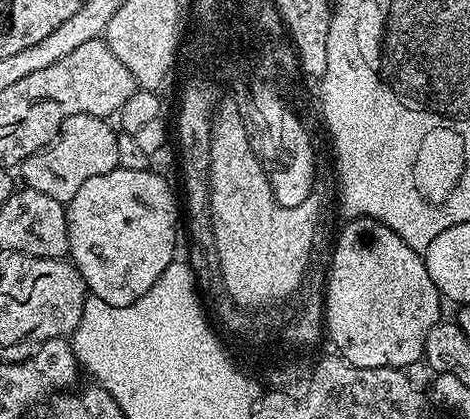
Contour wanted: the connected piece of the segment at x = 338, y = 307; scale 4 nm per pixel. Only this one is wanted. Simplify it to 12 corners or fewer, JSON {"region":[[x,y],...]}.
{"region":[[344,222],[324,328],[355,367],[404,370],[442,320],[424,256]]}

